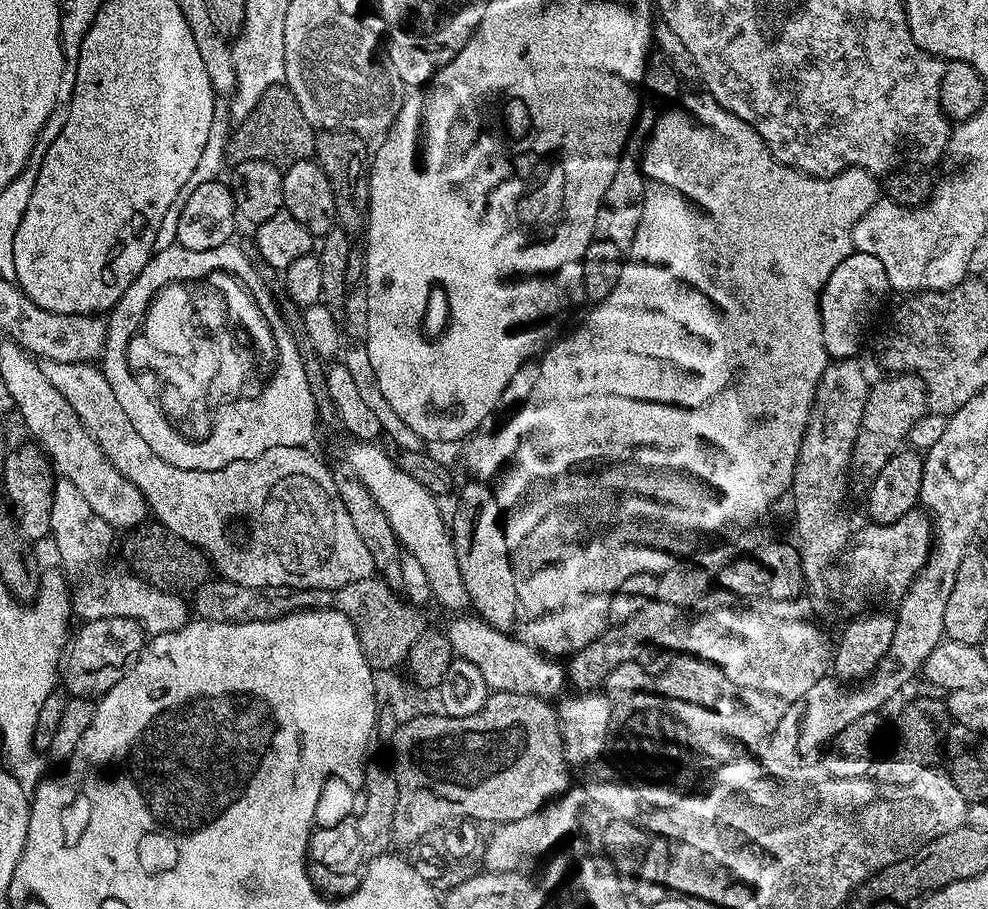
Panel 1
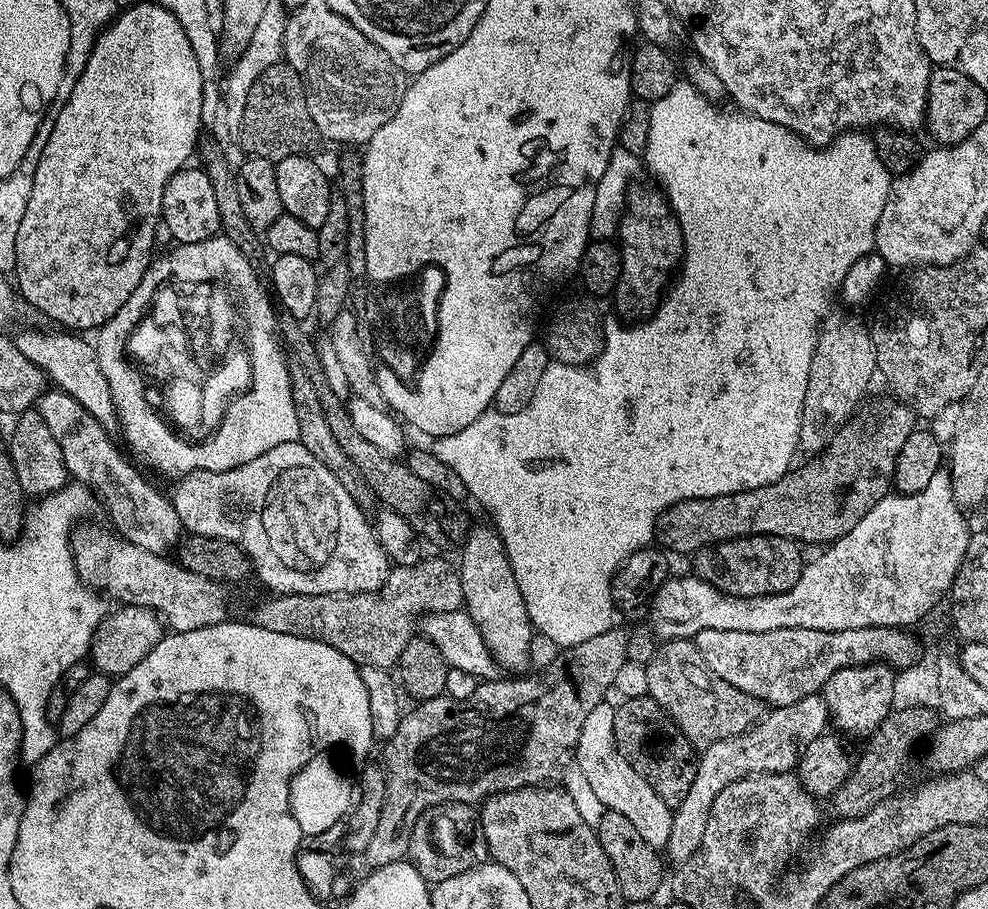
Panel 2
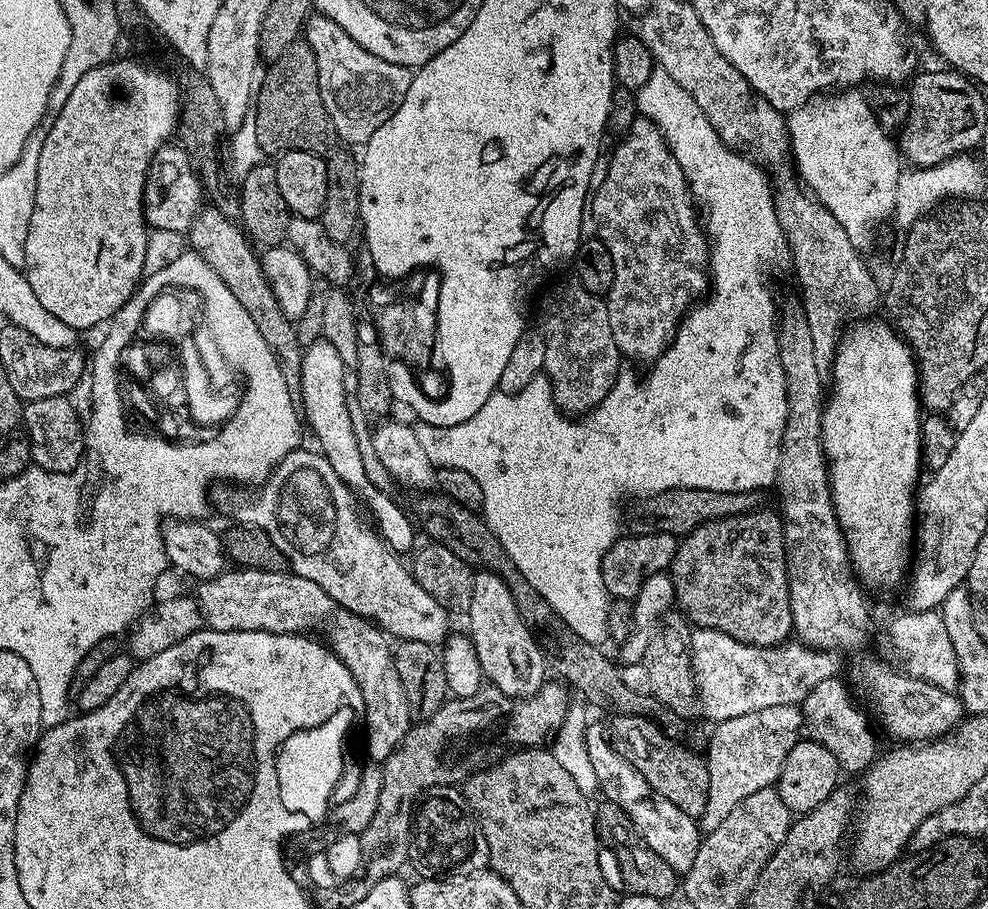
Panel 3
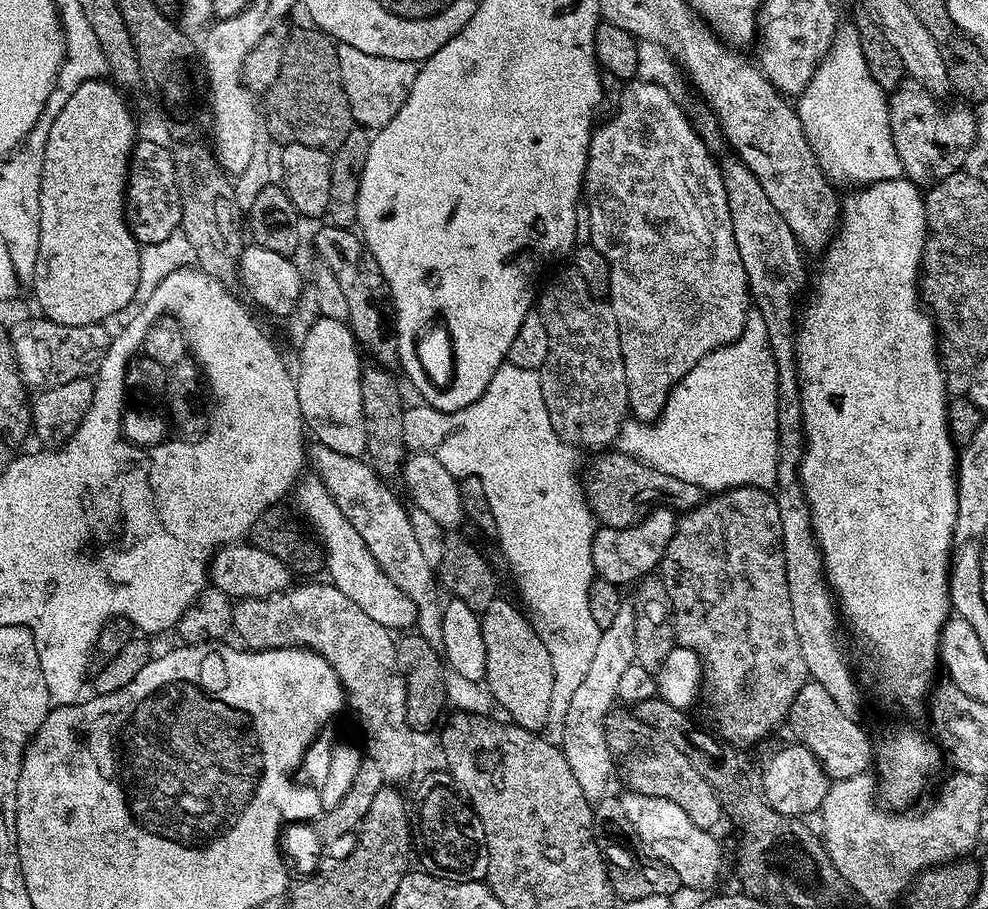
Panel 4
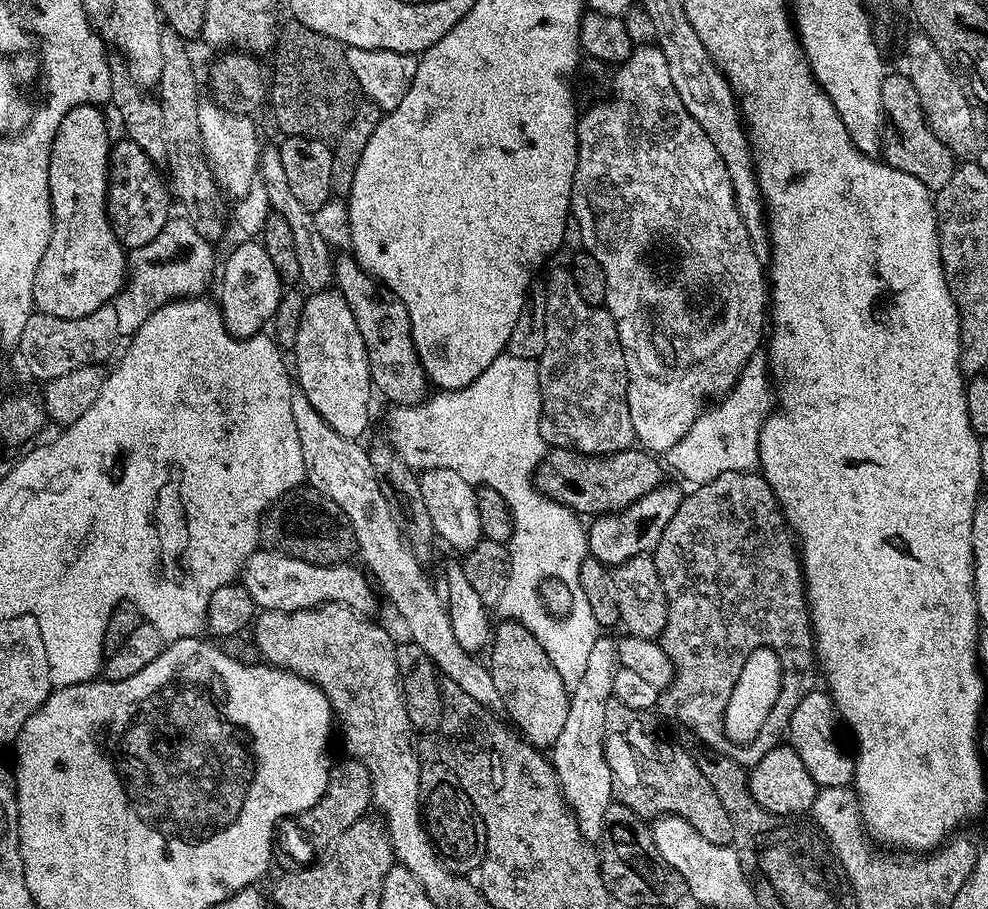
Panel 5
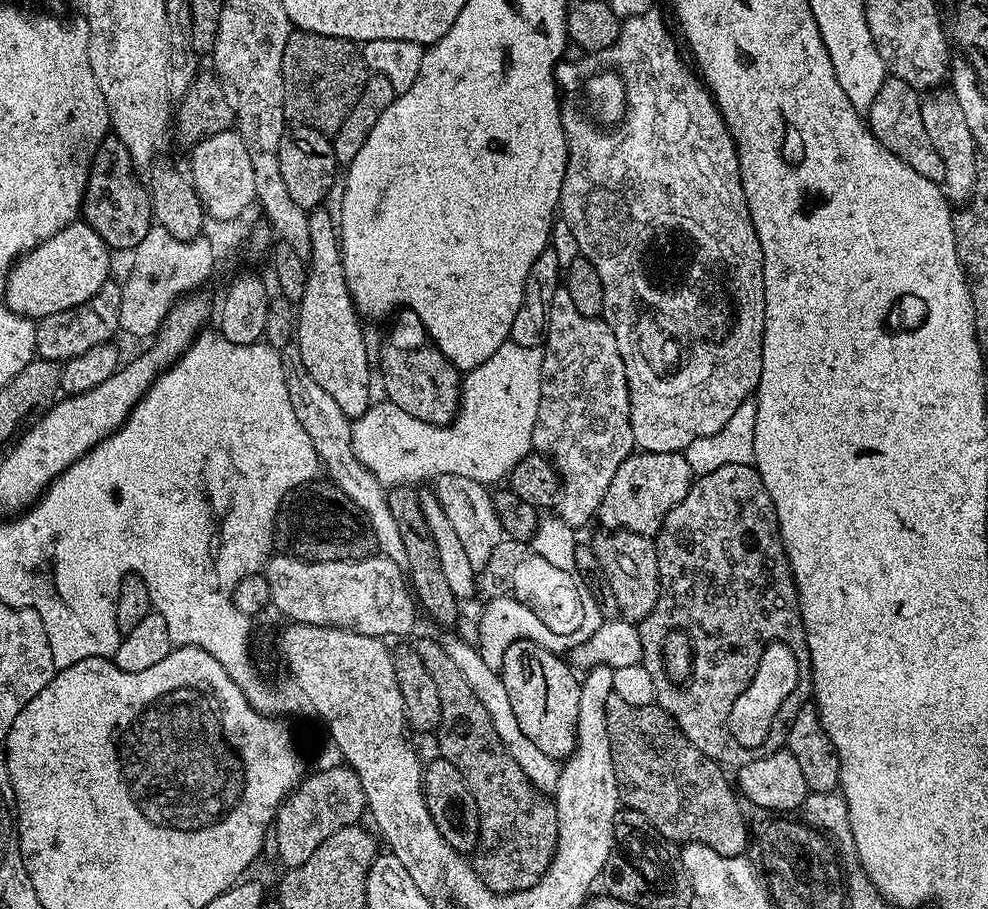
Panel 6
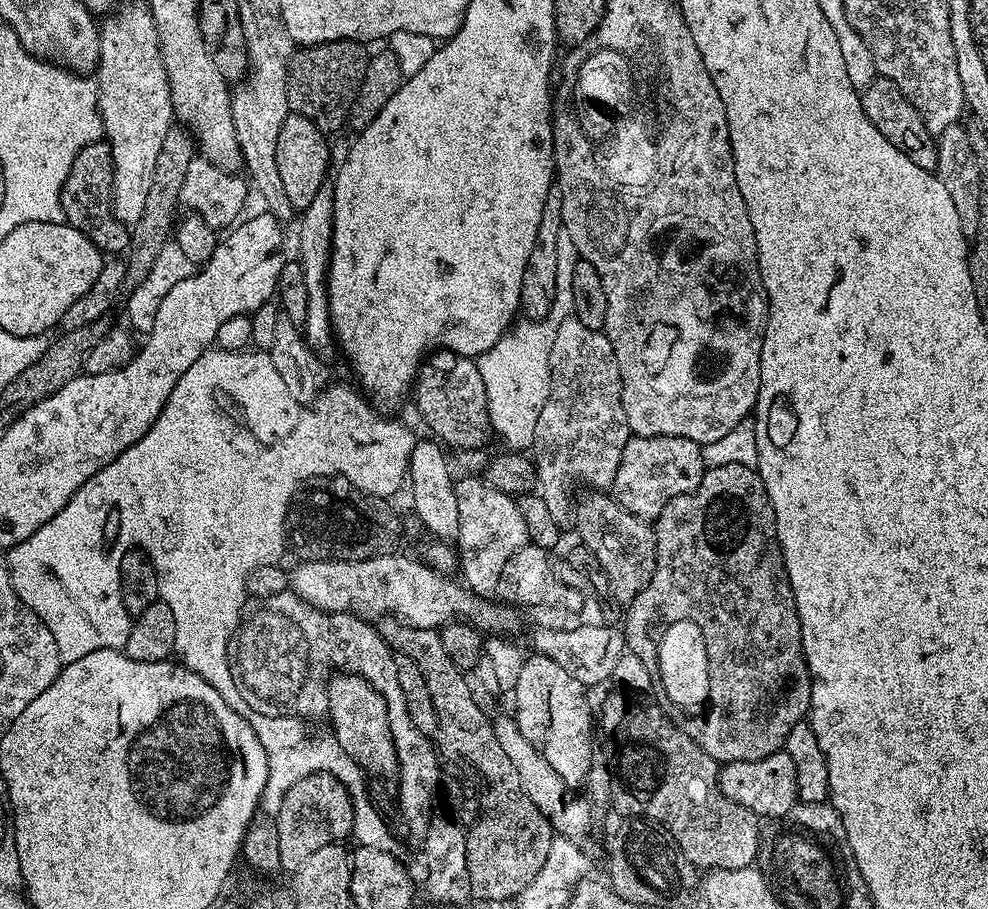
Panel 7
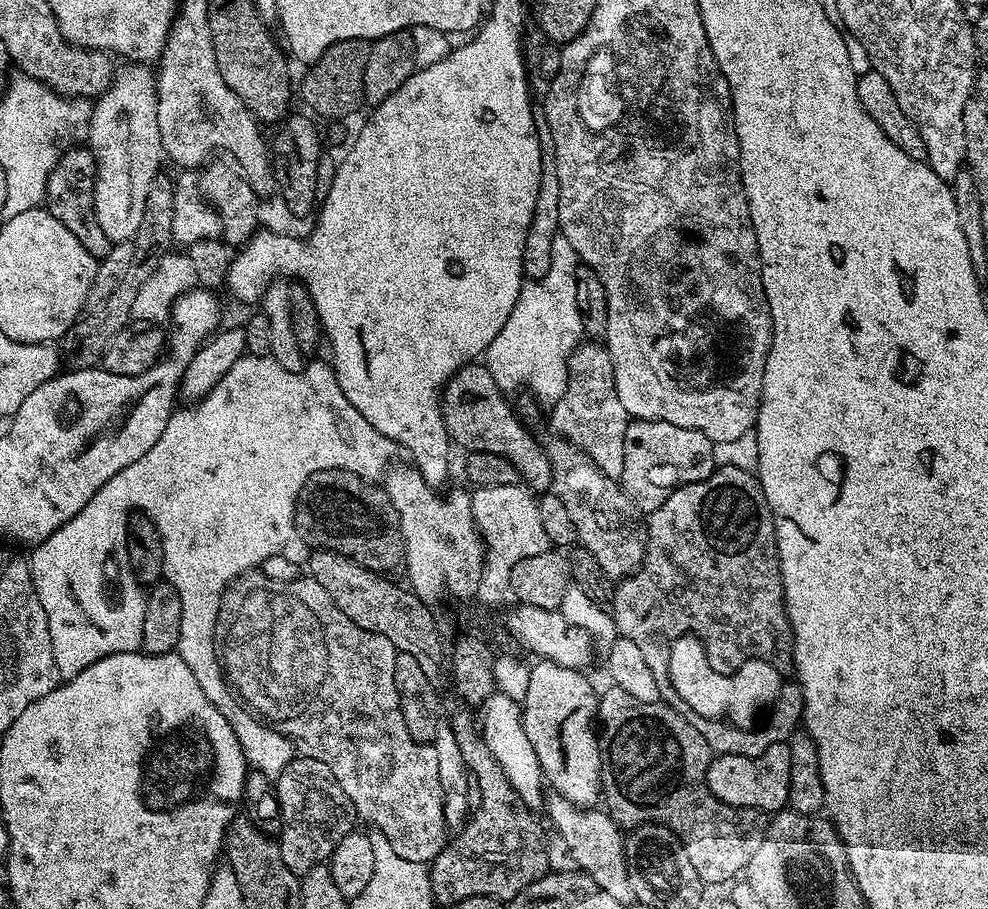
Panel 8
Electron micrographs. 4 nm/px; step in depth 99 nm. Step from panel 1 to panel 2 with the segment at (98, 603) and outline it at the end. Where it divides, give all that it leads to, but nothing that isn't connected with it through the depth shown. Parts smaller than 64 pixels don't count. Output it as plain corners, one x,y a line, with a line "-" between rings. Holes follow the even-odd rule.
84,522
72,533
72,559
82,583
97,593
109,592
121,605
137,604
156,613
172,632
189,632
229,619
228,592
219,580
202,578
186,570
175,559
142,550
115,531

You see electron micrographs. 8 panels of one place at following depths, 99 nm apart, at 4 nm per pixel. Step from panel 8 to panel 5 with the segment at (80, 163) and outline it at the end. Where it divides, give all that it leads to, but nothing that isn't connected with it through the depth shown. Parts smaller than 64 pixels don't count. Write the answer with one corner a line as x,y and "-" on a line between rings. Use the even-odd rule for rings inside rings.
120,138
120,141
117,139
113,143
112,149
108,152
108,179
106,183
108,186
106,197
108,221
125,249
131,250
138,246
146,246
146,242
154,242
154,238
158,238
158,234
162,234
166,222
170,219
170,212
168,212
170,184
165,173
146,154
146,150
142,150
142,146
138,146
138,142

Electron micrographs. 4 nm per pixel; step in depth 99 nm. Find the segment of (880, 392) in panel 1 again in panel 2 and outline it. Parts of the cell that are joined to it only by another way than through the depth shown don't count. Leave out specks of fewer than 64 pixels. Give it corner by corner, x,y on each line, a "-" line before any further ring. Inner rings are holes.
880,404
873,416
868,416
865,420
853,418
840,427
827,448
815,458
809,459
812,461
805,468
797,467
788,471
770,486
758,486
754,490
722,494
714,498
683,500
670,506
656,520
656,536
661,540
659,543
665,549
673,548
676,552
695,554
713,544
737,540
743,536
781,536
797,542
805,540
808,544
822,542
821,545
824,546
831,544
833,540
841,540
850,530
854,530
854,526
858,526
858,522
876,505
877,500
889,495
899,450
906,438
917,428
918,417
907,404

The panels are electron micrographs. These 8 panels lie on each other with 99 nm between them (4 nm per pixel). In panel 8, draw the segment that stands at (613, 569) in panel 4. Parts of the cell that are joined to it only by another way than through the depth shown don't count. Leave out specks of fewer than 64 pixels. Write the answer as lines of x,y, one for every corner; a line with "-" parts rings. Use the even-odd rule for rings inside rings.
629,419
624,439
624,457
619,485
641,513
658,510
674,490
702,482
717,467
714,445
706,434
661,420

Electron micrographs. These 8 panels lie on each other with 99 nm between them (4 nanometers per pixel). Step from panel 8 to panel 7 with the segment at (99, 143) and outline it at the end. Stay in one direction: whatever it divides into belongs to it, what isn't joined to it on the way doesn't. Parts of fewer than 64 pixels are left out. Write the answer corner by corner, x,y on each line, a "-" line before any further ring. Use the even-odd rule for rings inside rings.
147,3
122,4
116,11
103,17
100,24
100,62
94,79
99,85
103,139
107,140
114,158
112,209
123,224
131,226
138,218
142,218
150,181
154,175
154,162
158,159
158,150
162,150
162,138
166,138
166,134
174,126
170,83
167,81
166,66
163,65
159,32

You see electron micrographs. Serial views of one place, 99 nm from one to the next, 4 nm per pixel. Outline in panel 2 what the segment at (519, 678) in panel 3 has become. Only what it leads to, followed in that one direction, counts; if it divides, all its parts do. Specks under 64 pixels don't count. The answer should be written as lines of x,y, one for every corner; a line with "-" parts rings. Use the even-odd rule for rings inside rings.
473,527
459,549
458,571
464,608
470,614
474,626
478,626
478,634
482,634
482,642
486,644
486,650
490,650
497,669
504,671
505,668
508,674
524,674
529,671
528,663
532,660
534,629
528,621
526,602
522,598
522,590
518,590
518,582
514,578
504,544
495,527
487,527

